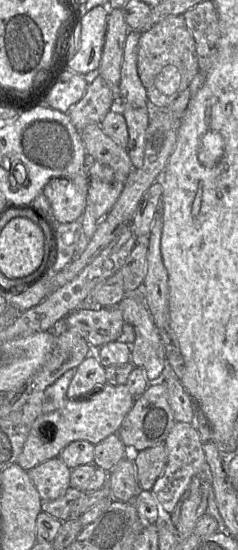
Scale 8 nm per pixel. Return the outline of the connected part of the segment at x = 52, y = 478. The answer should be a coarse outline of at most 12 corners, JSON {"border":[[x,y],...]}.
{"border":[[58,457],[27,471],[41,500],[70,487],[71,470]]}

